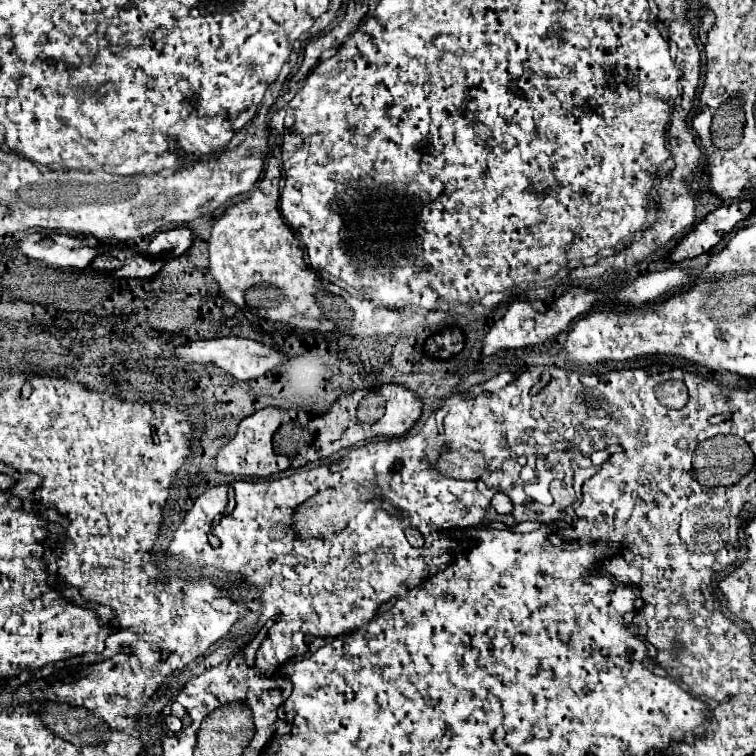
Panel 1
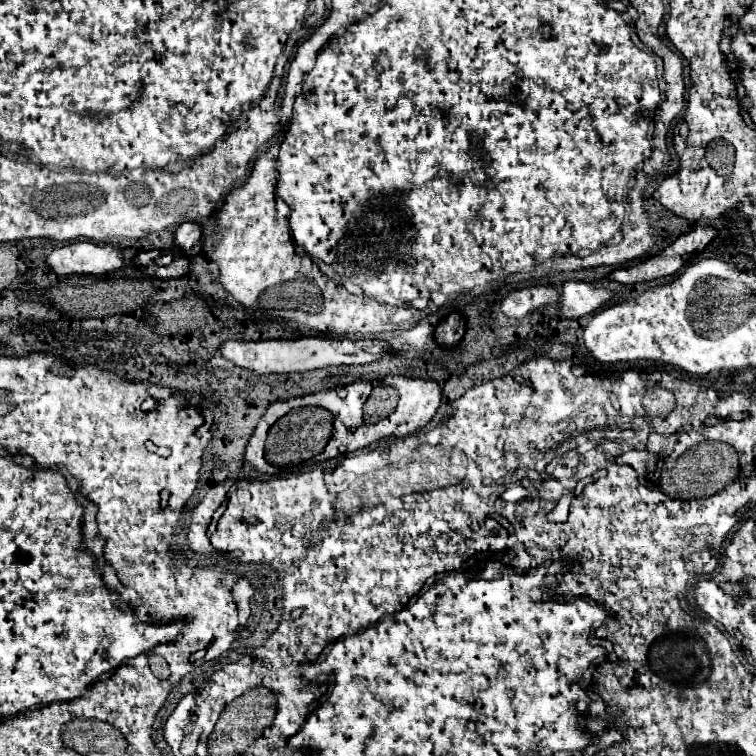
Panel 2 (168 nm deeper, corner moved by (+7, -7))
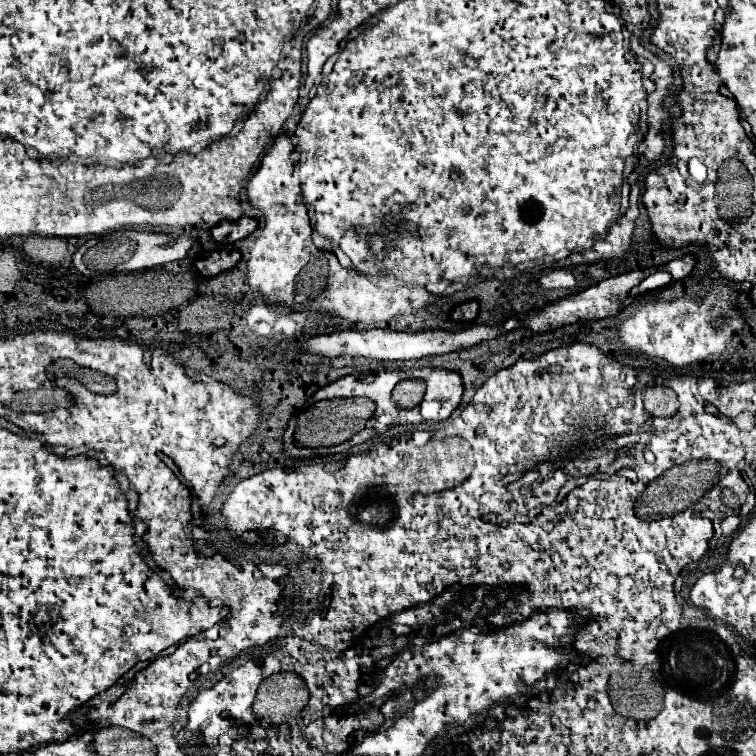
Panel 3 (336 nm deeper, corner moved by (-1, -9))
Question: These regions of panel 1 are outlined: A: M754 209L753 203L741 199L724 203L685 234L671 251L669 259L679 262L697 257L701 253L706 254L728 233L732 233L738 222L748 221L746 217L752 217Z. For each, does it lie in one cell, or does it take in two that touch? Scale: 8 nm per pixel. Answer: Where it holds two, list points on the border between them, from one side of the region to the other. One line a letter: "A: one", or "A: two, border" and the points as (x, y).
A: one

